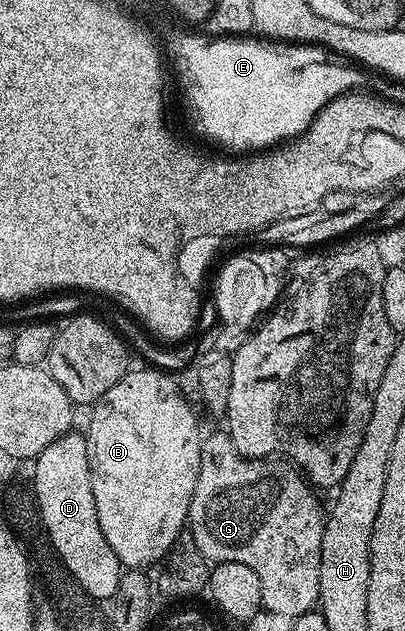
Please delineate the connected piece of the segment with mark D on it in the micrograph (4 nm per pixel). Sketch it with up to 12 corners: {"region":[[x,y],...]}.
{"region":[[86,438],[34,458],[39,518],[96,601],[118,584],[97,521]]}

